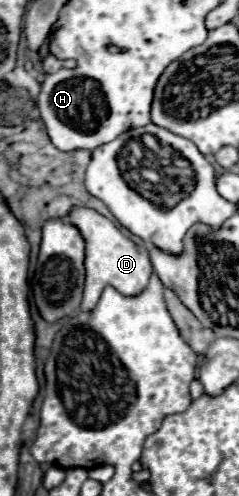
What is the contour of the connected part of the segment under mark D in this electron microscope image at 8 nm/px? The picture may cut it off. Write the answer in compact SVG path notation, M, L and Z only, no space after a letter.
M71 207L69 215L65 219L73 227L79 227L79 233L85 239L85 271L87 271L87 279L85 279L85 293L83 293L83 301L81 301L83 311L91 311L97 305L99 295L101 295L105 285L115 287L123 295L137 295L137 293L141 293L145 289L145 285L149 283L149 277L153 273L151 261L149 261L149 251L145 247L139 247L129 237L125 237L113 225L113 221L109 221L107 217L103 217L95 209Z

